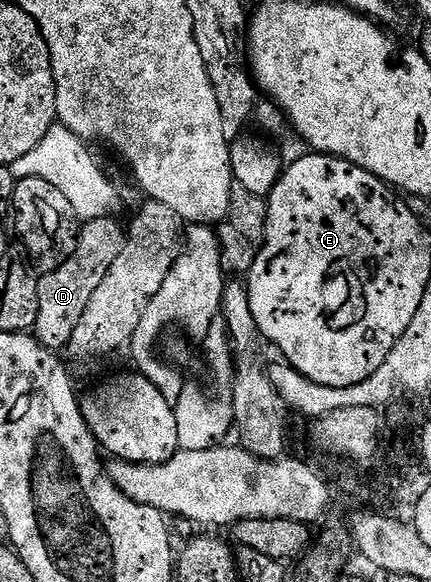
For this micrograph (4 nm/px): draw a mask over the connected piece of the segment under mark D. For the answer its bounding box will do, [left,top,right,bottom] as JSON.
[34,217,126,352]

